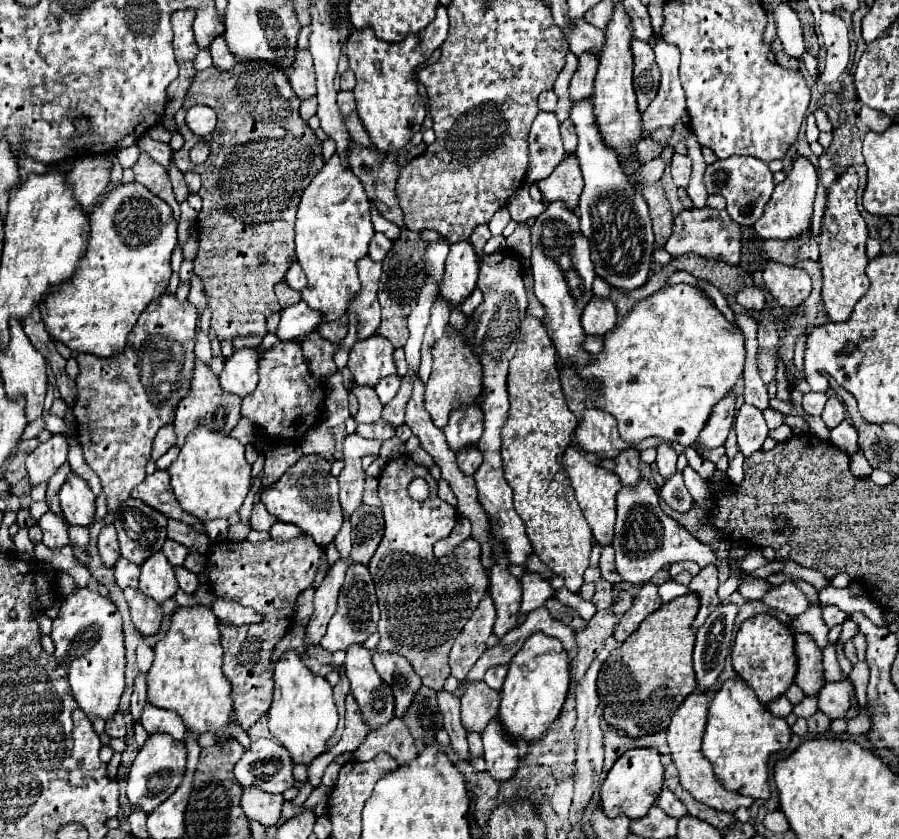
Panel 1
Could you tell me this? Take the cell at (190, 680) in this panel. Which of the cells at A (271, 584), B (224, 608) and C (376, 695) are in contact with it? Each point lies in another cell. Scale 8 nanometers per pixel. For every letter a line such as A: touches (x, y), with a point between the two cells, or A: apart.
A: touches (222, 667)
B: touches (214, 614)
C: apart

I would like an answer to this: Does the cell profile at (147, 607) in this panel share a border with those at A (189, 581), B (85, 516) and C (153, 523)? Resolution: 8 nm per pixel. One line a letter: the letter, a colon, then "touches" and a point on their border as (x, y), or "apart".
A: apart
B: apart
C: apart

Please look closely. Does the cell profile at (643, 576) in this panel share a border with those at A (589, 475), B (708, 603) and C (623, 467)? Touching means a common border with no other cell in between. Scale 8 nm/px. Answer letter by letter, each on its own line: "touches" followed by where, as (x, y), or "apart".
A: touches (615, 516)
B: touches (711, 564)
C: touches (634, 485)

